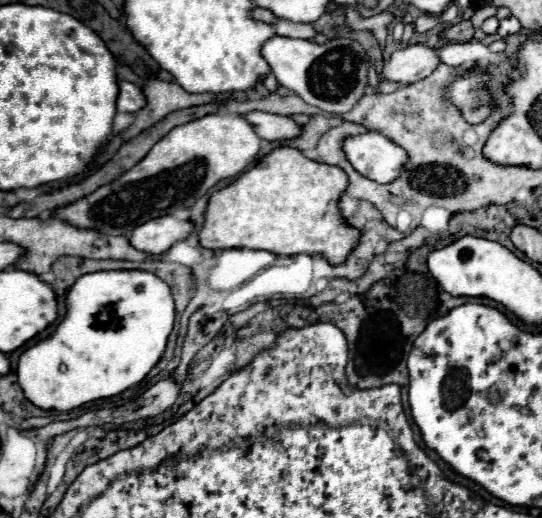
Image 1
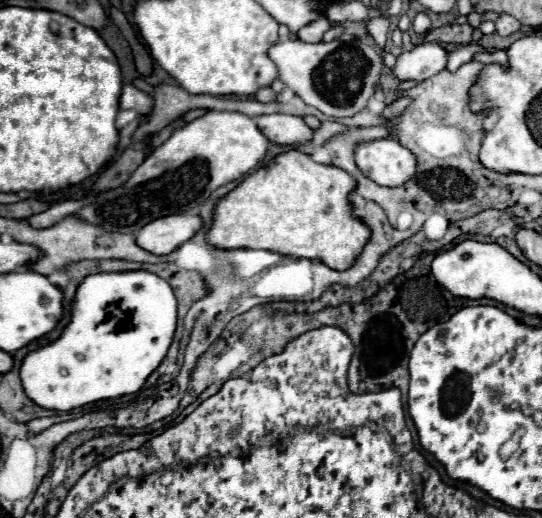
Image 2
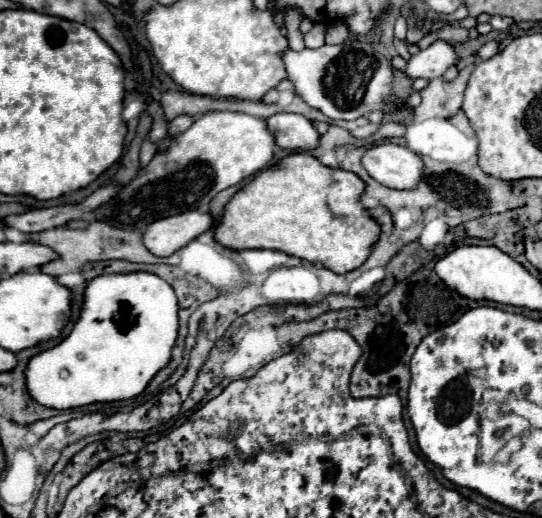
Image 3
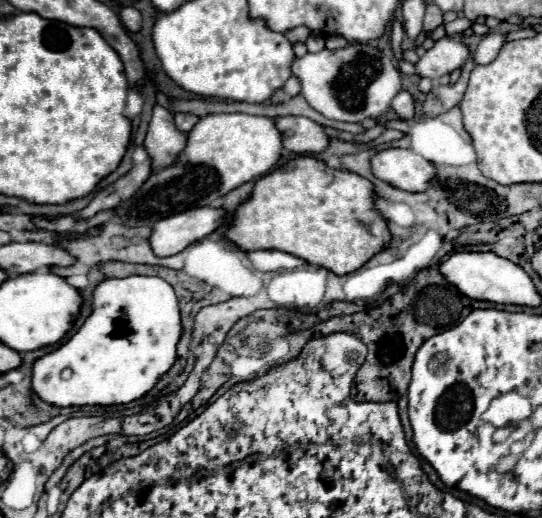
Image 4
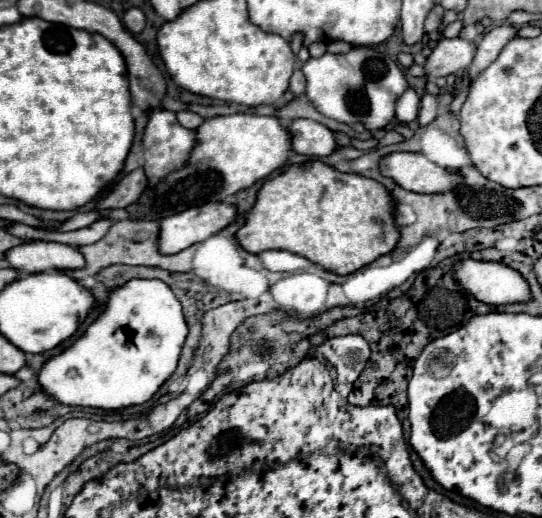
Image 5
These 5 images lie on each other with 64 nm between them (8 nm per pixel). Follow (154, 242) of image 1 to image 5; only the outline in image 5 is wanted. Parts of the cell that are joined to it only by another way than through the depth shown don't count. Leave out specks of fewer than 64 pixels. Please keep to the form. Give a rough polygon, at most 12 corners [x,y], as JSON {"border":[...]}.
{"border":[[208,202],[160,222],[160,254],[220,232],[234,206]]}

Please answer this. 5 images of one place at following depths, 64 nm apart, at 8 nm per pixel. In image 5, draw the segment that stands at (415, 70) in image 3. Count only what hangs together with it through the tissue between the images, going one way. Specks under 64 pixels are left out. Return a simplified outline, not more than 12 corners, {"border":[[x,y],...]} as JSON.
{"border":[[442,38],[426,58],[428,76],[466,70],[474,44]]}

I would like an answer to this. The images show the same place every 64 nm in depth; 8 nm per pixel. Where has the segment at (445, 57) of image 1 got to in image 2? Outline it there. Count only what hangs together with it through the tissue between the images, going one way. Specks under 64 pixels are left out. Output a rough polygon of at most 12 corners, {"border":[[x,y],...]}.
{"border":[[464,44],[448,52],[448,70],[458,70],[478,52],[480,44]]}

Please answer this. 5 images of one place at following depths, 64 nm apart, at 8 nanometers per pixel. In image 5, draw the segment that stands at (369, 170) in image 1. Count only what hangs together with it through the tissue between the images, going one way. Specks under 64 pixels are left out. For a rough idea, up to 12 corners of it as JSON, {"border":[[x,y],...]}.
{"border":[[392,152],[380,174],[410,192],[450,192],[462,176],[418,152]]}

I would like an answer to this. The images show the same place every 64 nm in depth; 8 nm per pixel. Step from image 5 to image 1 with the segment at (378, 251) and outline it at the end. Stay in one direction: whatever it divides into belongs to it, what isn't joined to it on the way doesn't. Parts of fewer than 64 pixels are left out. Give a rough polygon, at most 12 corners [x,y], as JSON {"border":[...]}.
{"border":[[278,146],[216,190],[210,250],[324,254],[360,232],[340,168]]}

